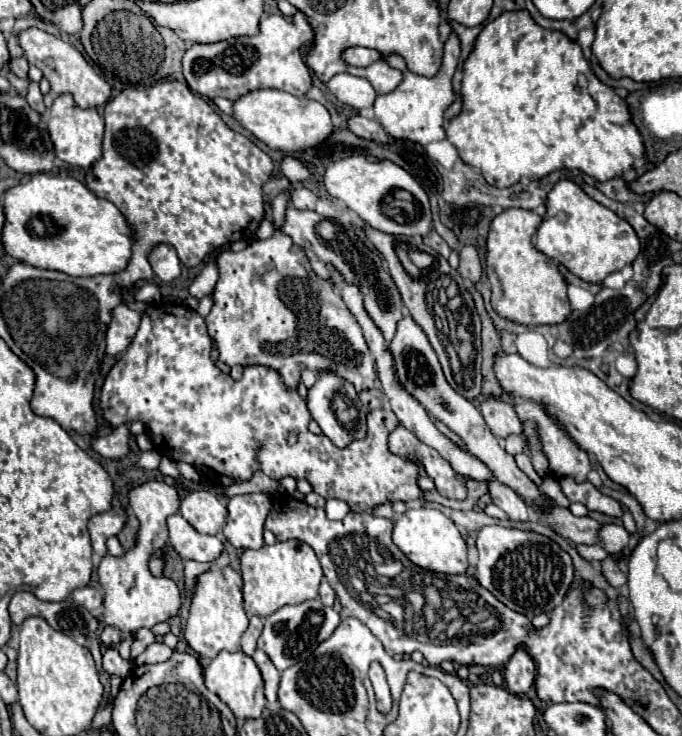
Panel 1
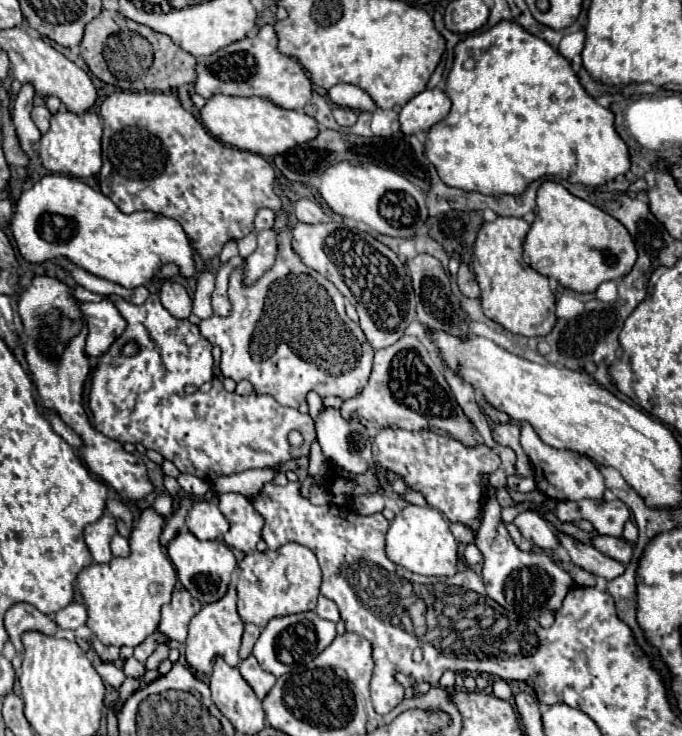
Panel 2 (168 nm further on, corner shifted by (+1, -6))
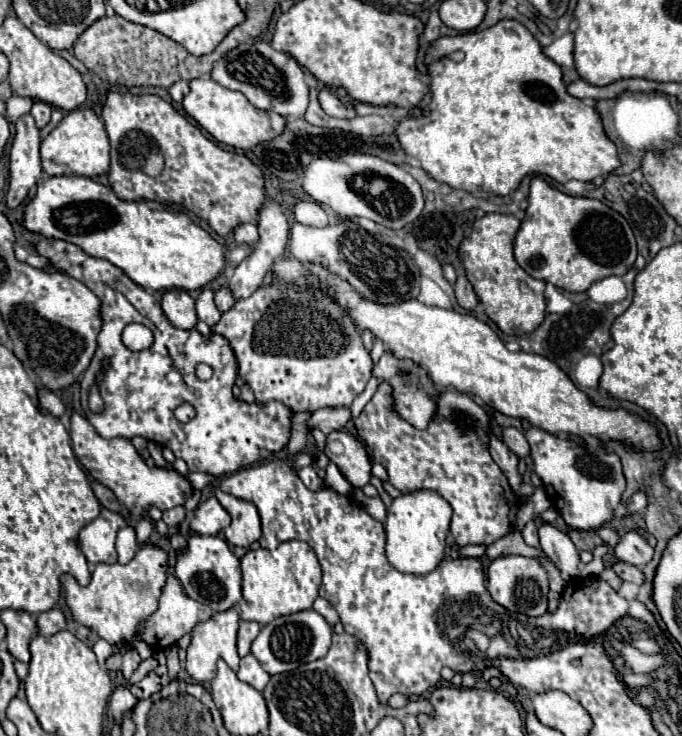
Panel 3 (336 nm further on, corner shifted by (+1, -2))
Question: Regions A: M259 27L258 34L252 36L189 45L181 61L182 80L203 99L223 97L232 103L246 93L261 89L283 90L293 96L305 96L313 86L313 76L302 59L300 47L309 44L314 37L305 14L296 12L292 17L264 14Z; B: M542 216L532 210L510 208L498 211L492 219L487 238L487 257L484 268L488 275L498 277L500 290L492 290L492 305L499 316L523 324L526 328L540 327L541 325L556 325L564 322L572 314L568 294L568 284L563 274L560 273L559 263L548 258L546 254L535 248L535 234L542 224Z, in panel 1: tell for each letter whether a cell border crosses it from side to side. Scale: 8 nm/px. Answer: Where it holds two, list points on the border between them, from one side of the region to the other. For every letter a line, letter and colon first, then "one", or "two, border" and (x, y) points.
A: one
B: one

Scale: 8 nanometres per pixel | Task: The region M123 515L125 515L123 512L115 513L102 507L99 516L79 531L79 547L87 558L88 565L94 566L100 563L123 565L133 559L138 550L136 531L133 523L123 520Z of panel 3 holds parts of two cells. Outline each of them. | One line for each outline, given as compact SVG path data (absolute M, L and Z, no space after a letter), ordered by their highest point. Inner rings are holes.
M102 507L99 516L79 531L79 547L88 565L118 563L117 532L128 523L128 520L123 520L123 515L123 512L115 513Z
M127 523L117 532L115 547L118 554L118 563L128 564L138 550L137 536L133 523Z

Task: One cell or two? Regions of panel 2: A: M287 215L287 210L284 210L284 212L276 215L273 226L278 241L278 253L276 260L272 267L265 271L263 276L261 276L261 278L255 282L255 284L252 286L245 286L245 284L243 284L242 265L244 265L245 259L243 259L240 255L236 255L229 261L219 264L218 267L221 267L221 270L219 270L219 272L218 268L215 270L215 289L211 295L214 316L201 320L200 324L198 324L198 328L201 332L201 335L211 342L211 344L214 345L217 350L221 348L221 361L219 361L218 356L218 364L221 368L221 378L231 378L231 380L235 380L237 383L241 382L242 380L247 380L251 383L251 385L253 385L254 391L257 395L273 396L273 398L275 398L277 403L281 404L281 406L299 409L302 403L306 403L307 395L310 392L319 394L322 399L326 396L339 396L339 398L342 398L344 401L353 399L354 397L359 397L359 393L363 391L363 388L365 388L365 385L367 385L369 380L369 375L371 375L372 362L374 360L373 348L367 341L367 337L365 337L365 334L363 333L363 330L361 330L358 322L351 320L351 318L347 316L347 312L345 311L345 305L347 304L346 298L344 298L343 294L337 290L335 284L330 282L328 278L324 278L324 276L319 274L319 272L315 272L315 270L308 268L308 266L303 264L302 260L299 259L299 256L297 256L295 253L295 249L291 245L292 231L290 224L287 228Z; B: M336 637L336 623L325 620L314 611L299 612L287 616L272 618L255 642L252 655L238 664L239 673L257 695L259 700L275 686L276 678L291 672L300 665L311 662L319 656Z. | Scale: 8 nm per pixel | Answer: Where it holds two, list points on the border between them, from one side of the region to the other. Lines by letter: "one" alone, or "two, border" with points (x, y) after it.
A: two, border (241, 267), (239, 266), (228, 278), (227, 296), (231, 312), (225, 316), (214, 315)
B: two, border (251, 655), (262, 669), (276, 677)

